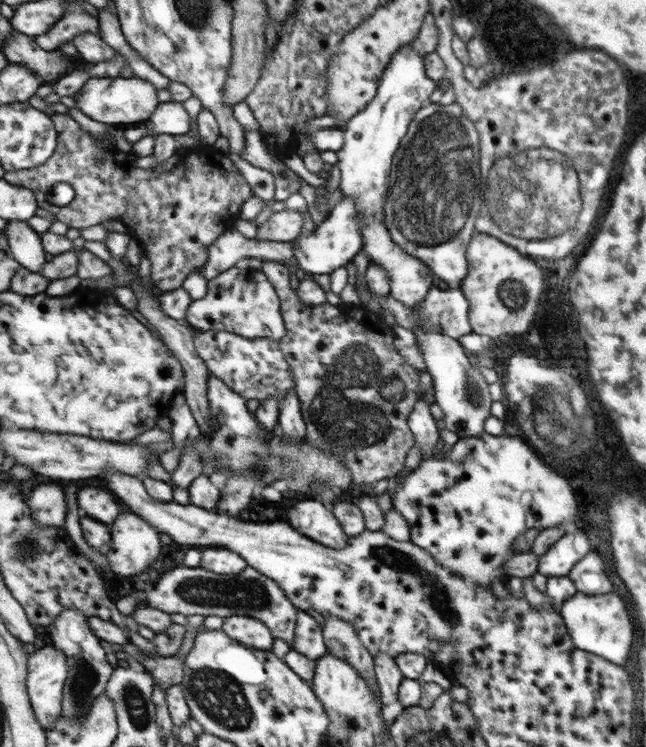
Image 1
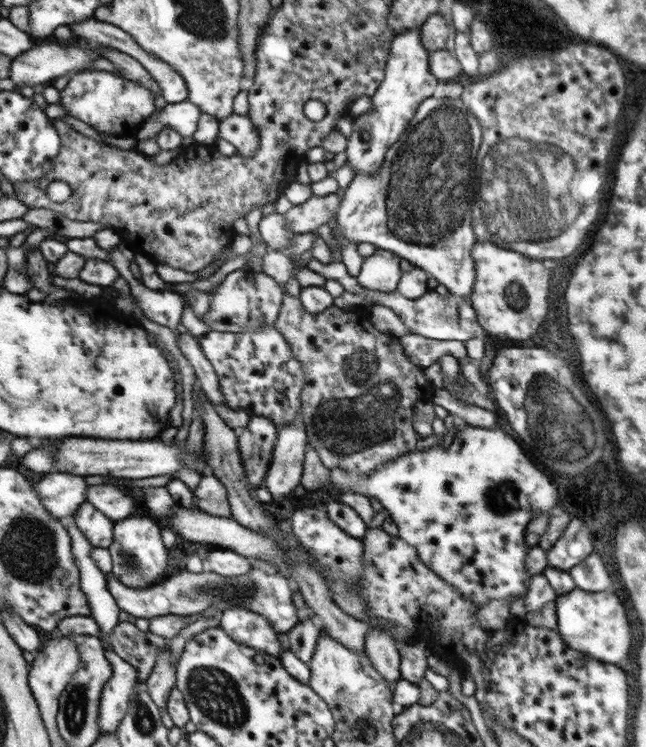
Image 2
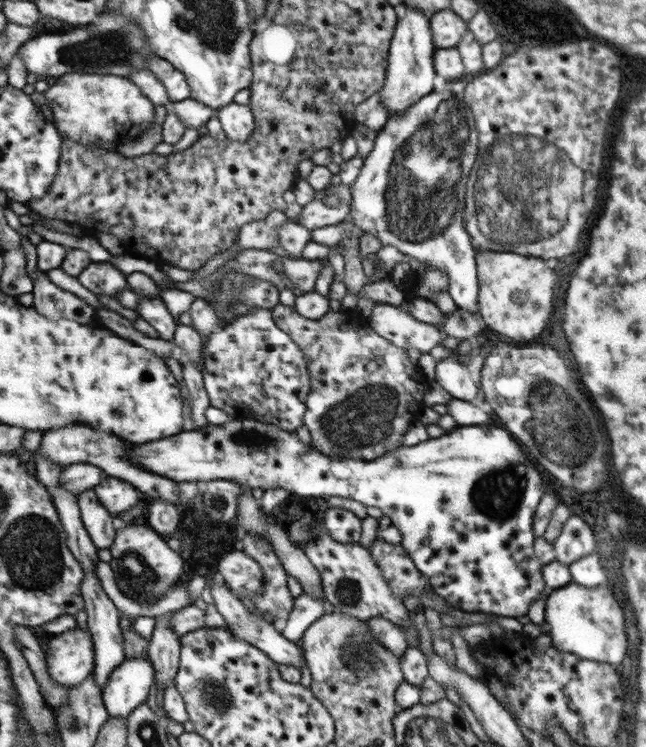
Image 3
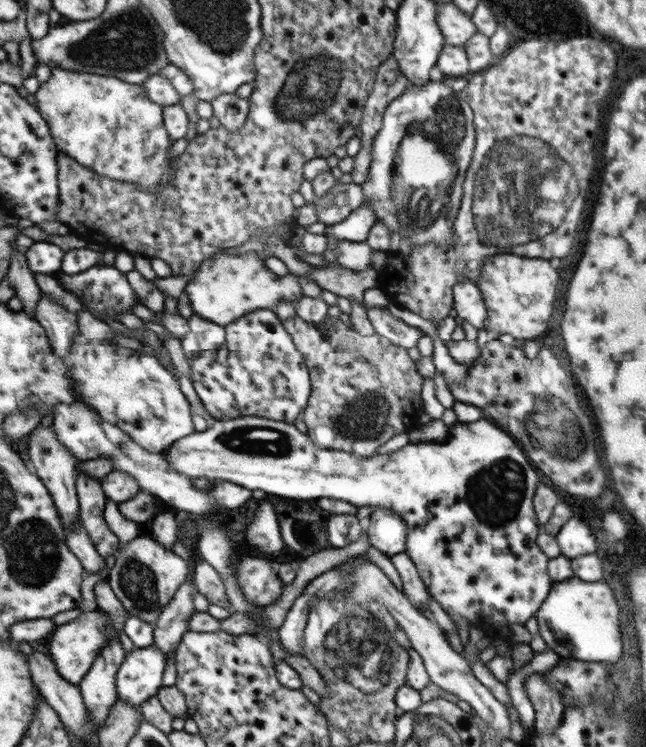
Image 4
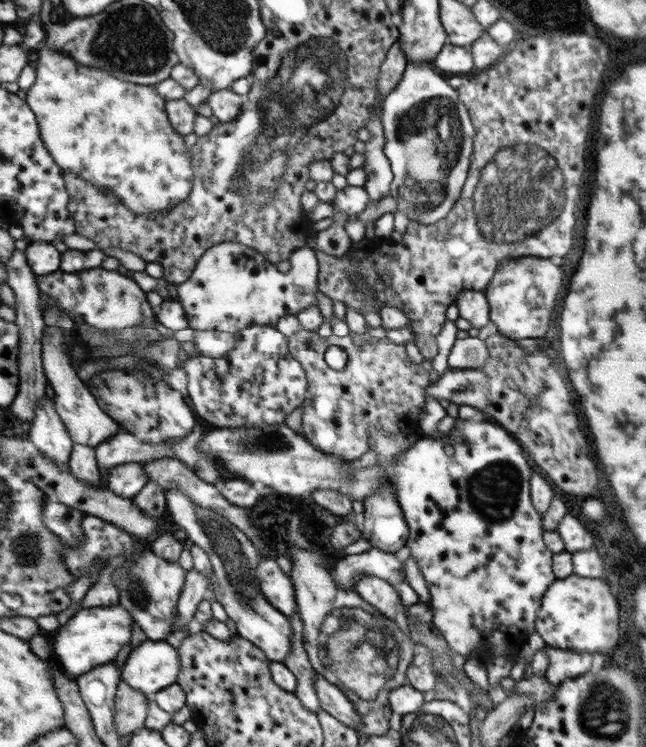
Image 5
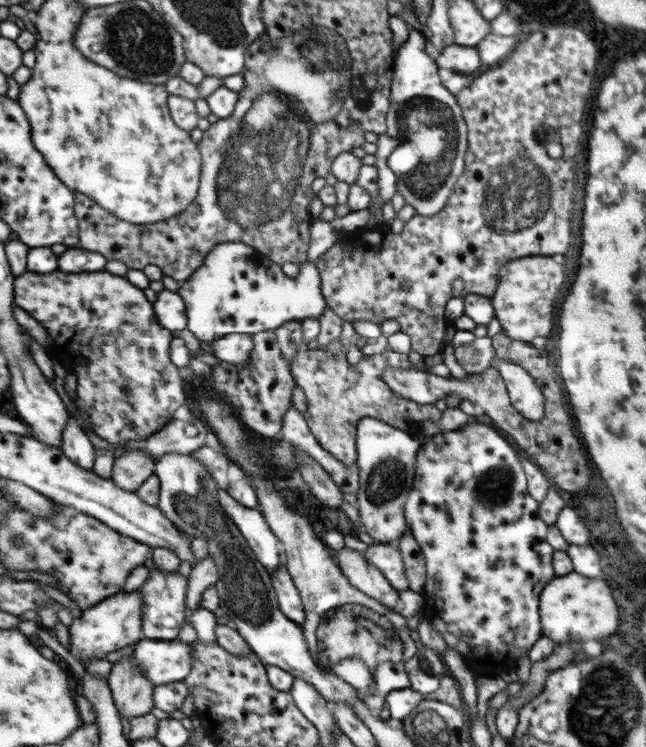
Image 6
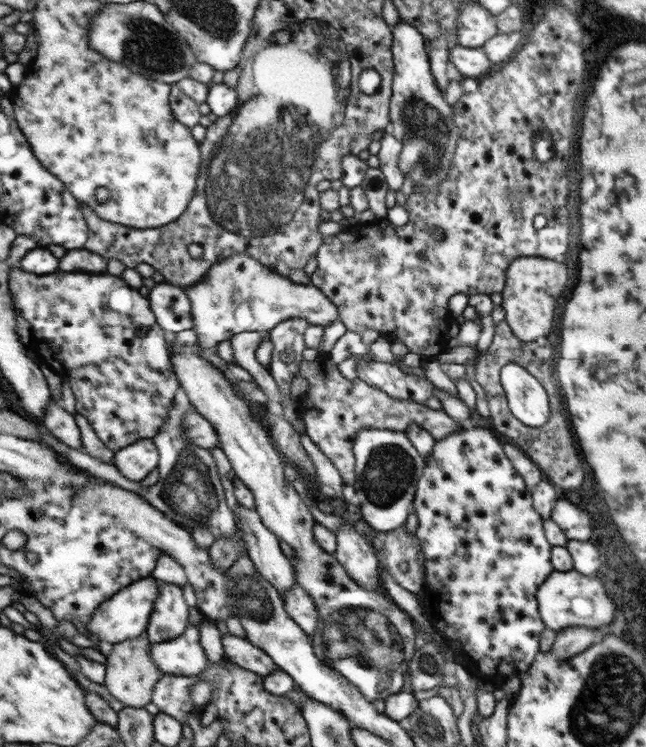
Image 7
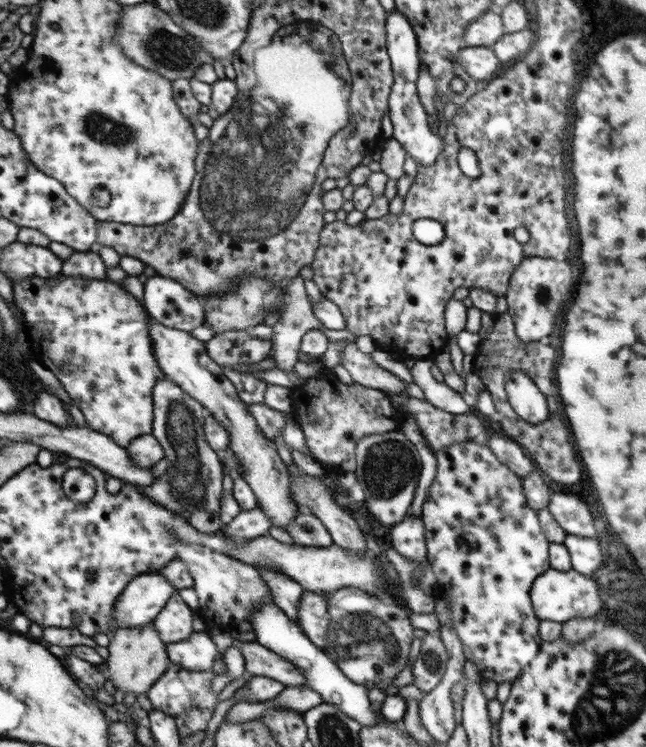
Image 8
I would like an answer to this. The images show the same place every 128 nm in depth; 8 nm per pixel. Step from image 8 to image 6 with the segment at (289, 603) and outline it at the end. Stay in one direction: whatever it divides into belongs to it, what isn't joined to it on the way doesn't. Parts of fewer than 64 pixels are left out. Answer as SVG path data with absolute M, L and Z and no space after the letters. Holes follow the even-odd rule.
M219 490L220 504L224 505L227 509L228 515L235 520L236 524L239 524L240 532L244 533L244 536L248 539L248 544L255 549L256 556L259 557L259 561L264 564L264 567L270 575L276 573L280 566L285 565L280 562L280 552L283 551L283 544L276 538L276 535L272 532L271 528L268 526L266 519L264 518L261 511L256 508L246 508L242 506L237 500L234 500L226 490Z

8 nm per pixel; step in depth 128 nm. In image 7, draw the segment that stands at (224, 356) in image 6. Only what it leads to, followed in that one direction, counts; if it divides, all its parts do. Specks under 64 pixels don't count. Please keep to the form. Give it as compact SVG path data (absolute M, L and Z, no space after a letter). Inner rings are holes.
M242 332L234 334L230 339L230 344L234 353L236 365L246 369L253 377L259 388L260 393L268 402L280 402L282 404L282 393L278 388L278 383L270 375L266 367L256 361L255 352L264 338L268 337L268 332Z

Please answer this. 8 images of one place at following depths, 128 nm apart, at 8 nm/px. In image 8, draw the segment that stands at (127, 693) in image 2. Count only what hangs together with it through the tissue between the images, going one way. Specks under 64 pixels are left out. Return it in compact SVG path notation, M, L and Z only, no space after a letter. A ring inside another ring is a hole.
M205 631L192 632L186 640L169 646L171 663L176 663L190 671L210 671L222 652Z

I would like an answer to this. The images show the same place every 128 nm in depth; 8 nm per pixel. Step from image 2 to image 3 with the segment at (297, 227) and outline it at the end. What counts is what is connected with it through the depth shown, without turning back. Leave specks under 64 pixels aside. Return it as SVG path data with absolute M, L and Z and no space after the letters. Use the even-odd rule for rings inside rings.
M330 184L324 190L316 191L314 198L302 207L298 223L310 230L340 224L348 217L350 202L350 185Z

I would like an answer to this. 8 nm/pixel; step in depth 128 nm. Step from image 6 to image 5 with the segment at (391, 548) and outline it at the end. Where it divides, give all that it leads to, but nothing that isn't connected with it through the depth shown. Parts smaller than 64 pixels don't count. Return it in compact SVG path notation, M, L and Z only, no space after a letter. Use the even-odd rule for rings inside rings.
M371 547L360 554L345 555L333 568L331 574L338 587L354 589L352 586L362 576L376 576L391 584L406 606L420 602L416 591L406 582L403 564L394 553Z

